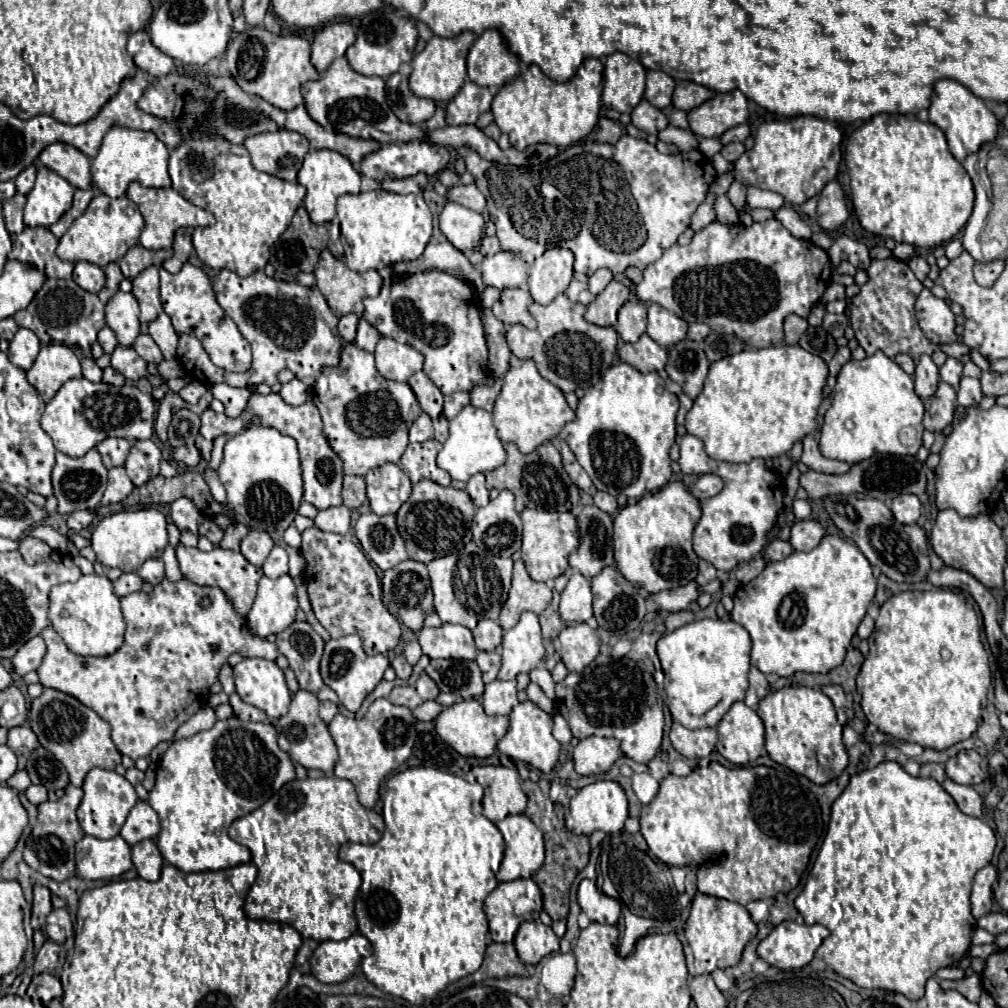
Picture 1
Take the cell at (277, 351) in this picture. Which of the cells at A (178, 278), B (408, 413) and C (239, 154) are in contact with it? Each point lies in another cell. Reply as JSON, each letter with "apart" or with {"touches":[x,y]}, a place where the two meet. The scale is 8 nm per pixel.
{"A":{"touches":[237,330]},"B":{"touches":[329,366]},"C":{"touches":[238,274]}}

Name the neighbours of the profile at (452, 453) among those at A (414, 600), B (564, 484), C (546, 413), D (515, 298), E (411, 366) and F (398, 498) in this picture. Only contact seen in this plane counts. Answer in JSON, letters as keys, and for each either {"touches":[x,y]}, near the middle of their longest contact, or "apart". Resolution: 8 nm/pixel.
{"A":"apart","B":{"touches":[500,464]},"C":{"touches":[496,428]},"D":"apart","E":"apart","F":"apart"}

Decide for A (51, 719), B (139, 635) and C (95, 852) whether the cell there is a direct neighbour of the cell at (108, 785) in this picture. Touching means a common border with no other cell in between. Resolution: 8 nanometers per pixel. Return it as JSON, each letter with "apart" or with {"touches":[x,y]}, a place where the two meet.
{"A":{"touches":[94,768]},"B":"apart","C":{"touches":[101,838]}}

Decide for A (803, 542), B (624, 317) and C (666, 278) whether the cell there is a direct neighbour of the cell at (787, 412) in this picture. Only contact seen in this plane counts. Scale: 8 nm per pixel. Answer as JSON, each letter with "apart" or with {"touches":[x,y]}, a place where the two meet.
{"A":"apart","B":"apart","C":{"touches":[764,346]}}

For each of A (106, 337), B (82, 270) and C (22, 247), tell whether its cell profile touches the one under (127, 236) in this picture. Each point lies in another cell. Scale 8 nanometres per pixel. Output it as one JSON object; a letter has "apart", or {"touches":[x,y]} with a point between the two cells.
{"A":"apart","B":{"touches":[90,262]},"C":{"touches":[59,257]}}

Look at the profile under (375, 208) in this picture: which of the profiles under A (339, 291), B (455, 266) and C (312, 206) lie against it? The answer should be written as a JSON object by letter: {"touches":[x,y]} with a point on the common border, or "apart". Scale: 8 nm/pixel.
{"A":{"touches":[359,271]},"B":{"touches":[425,247]},"C":{"touches":[340,196]}}

